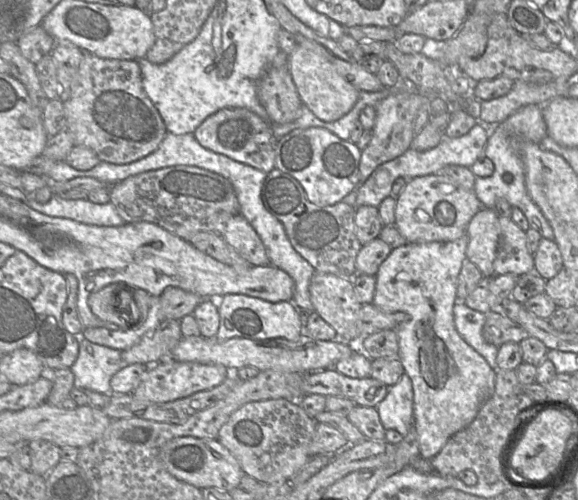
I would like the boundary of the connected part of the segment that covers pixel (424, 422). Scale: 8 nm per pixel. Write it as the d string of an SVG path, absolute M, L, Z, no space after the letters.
M466 233L454 241L406 243L392 249L375 275L376 288L372 303L384 312L400 311L410 316L408 321L393 330L398 337L398 358L404 367L404 374L409 376L413 385L414 425L418 434L420 456L425 459L435 457L455 433L470 425L495 390L496 371L463 340L454 324L453 307L457 302L457 281L466 259L467 244Z

